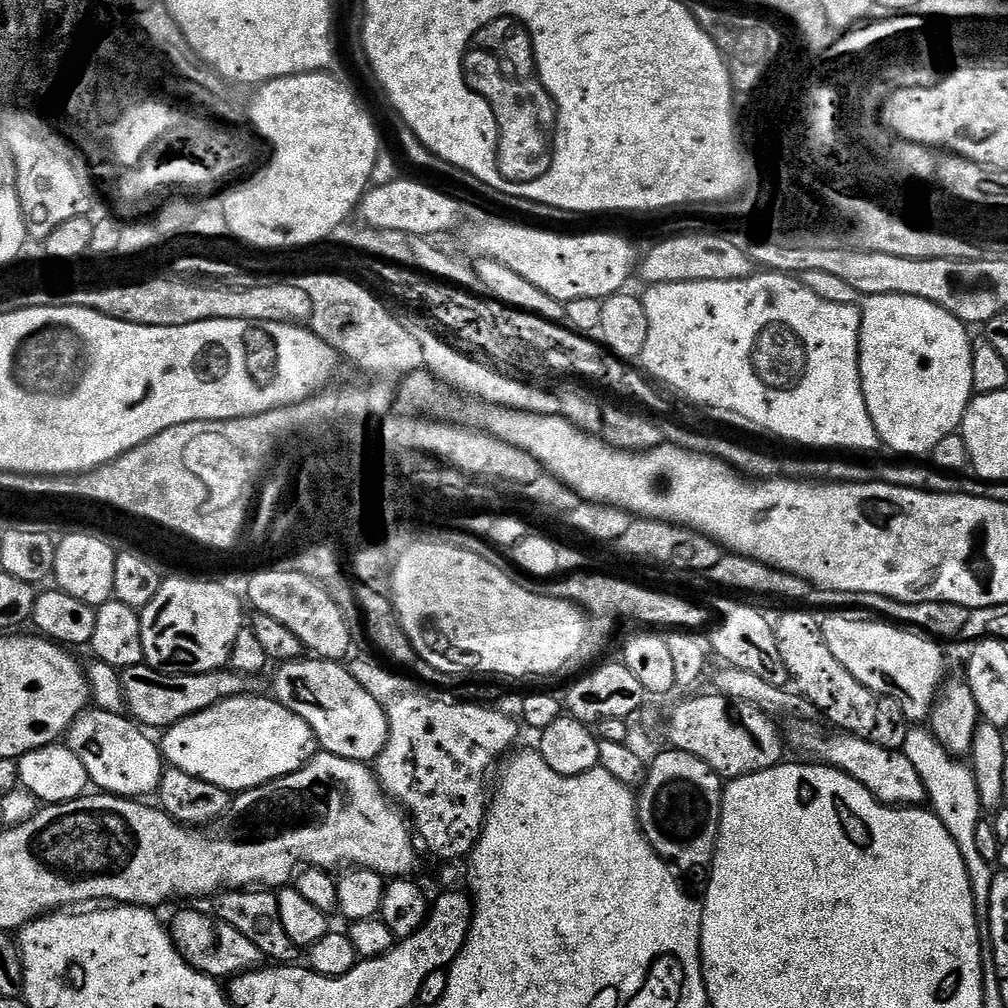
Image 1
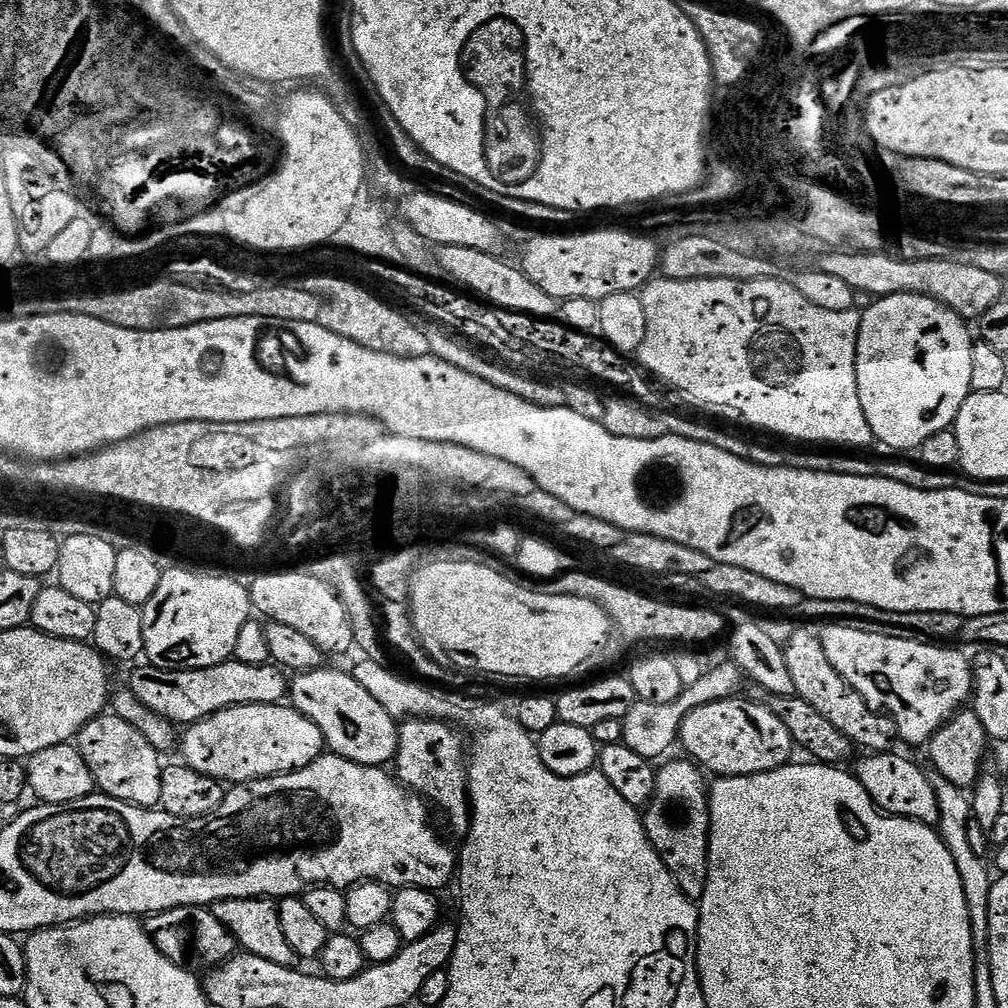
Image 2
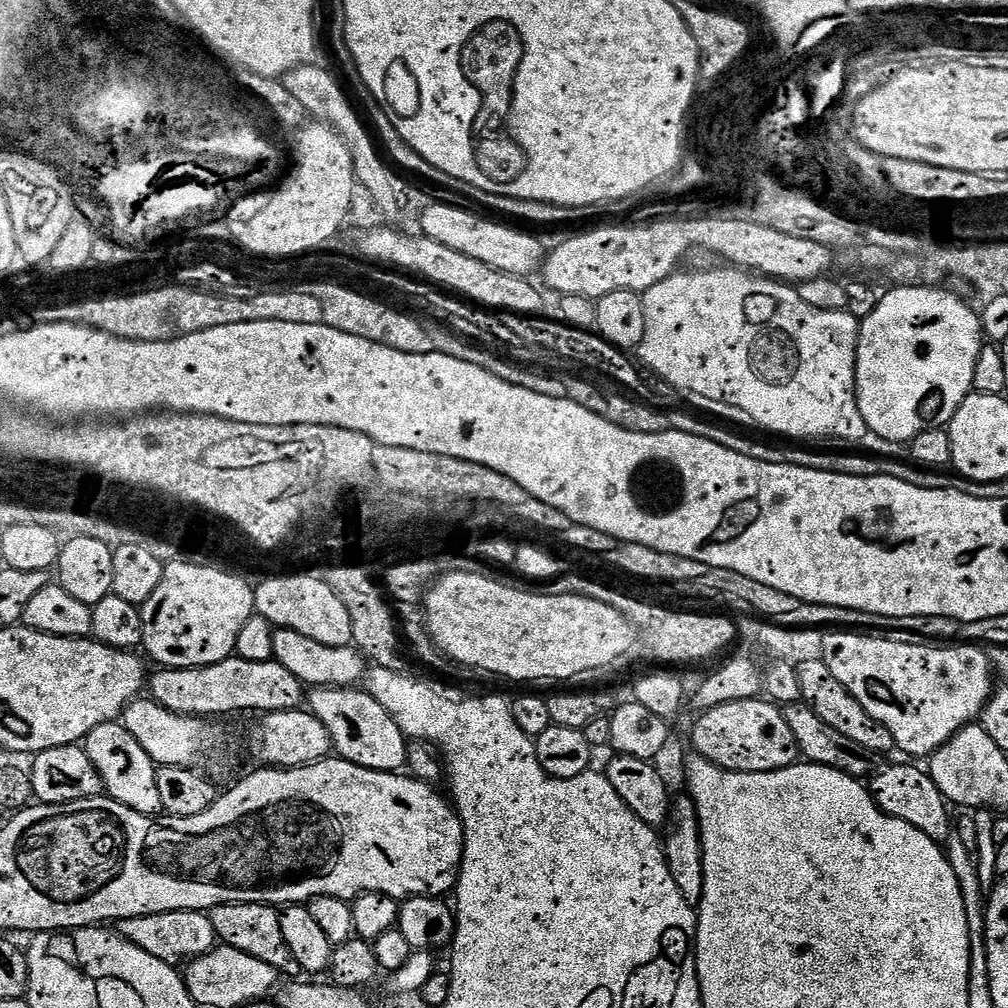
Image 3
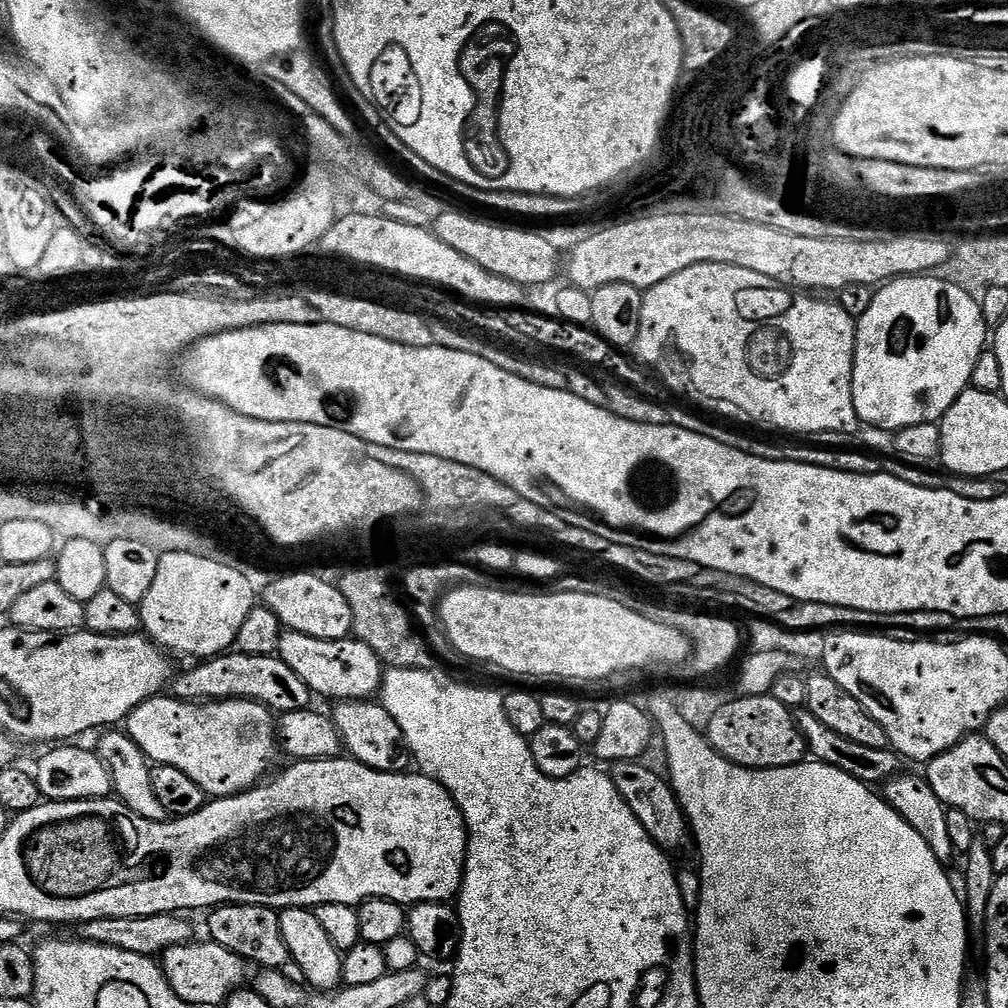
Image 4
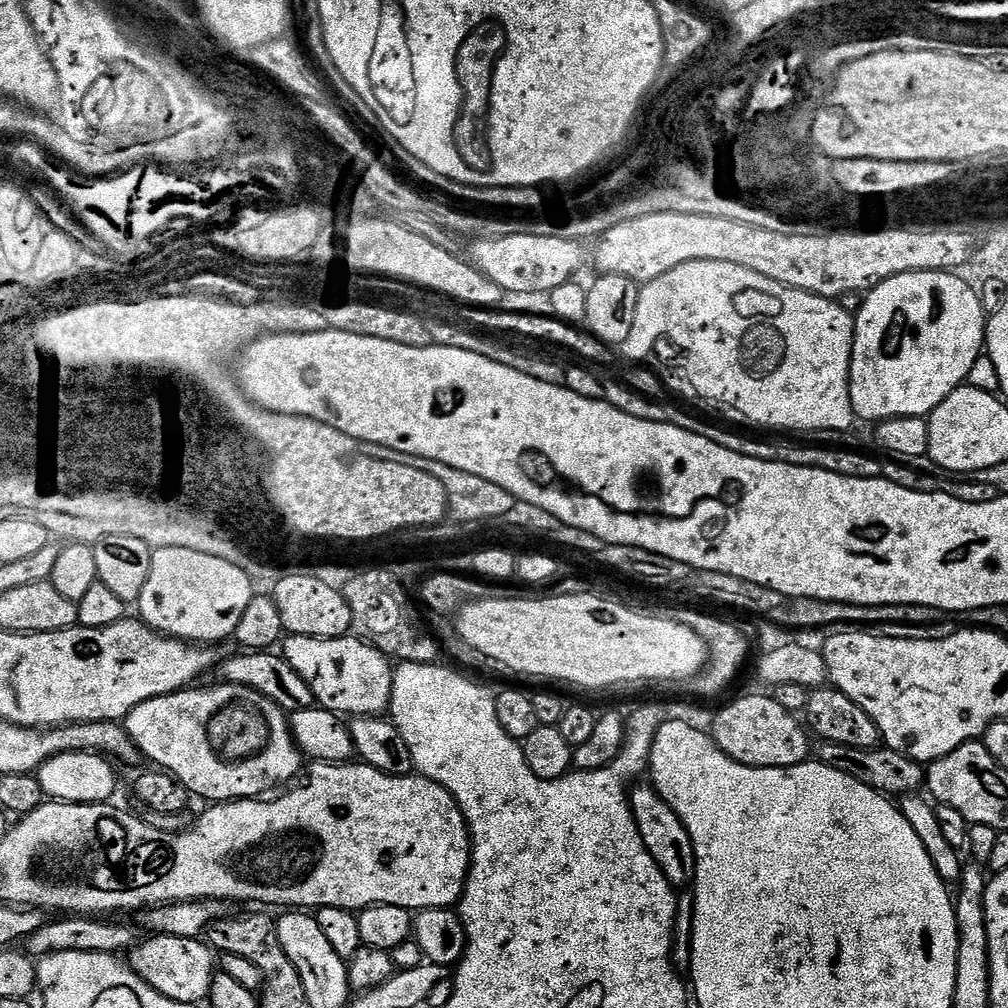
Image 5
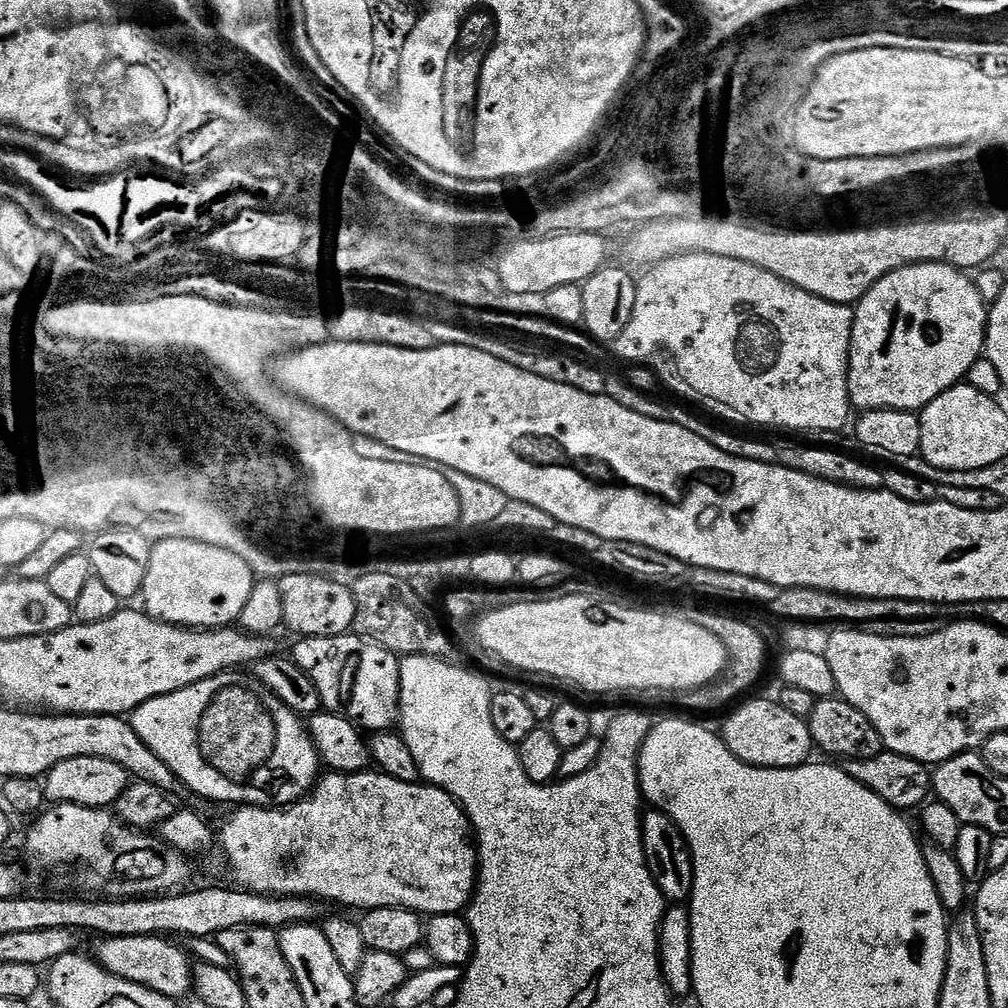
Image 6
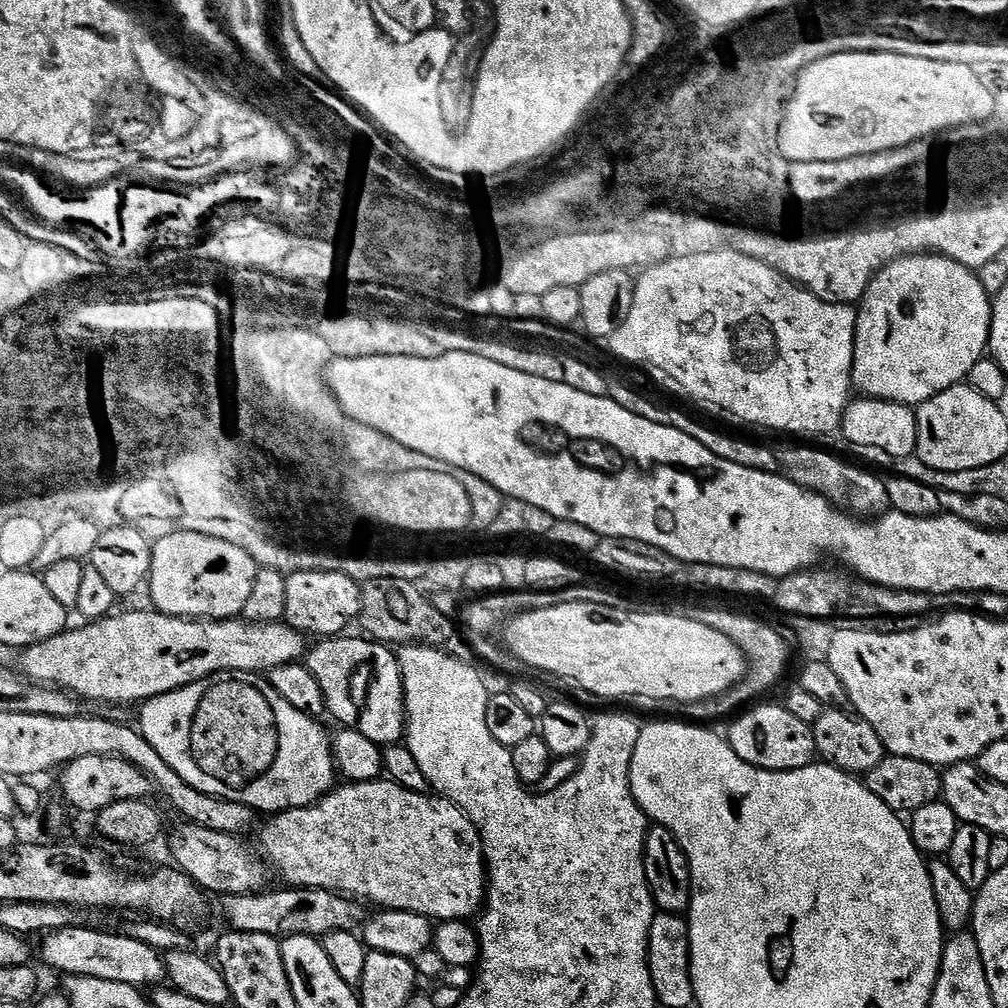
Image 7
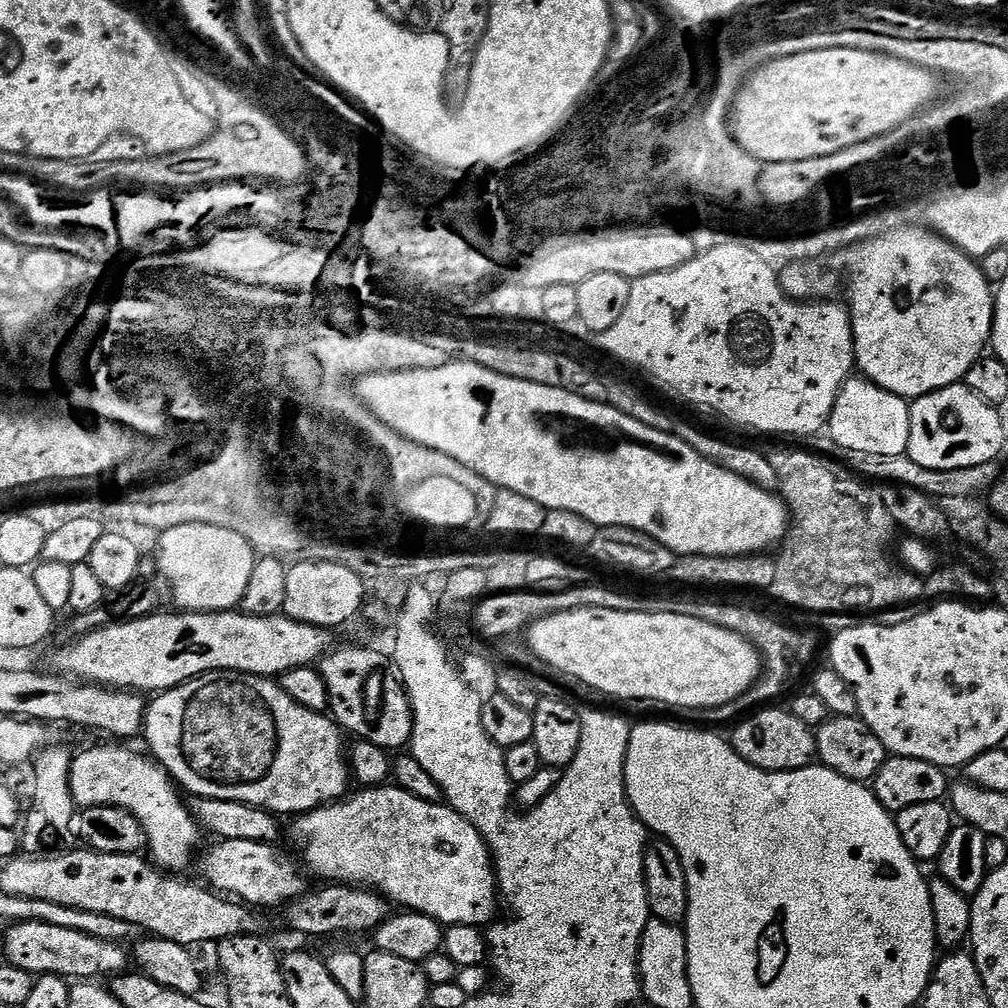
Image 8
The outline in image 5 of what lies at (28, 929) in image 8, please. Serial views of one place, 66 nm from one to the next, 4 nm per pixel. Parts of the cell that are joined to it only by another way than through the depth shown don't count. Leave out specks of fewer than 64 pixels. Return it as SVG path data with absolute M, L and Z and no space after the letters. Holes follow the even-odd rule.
M152 934L141 939L140 943L131 949L131 956L130 967L150 987L158 990L158 994L186 1006L200 1004L203 1000L205 1003L211 997L212 979L218 975L218 956L203 939Z

